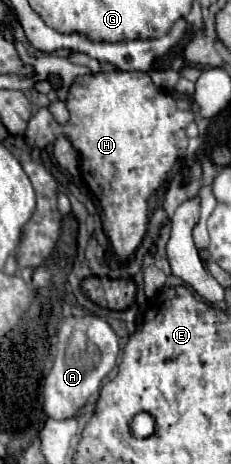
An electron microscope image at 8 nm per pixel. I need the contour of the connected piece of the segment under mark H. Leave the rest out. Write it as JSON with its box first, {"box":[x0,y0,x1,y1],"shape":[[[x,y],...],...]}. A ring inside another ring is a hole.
{"box":[58,71,194,263],"shape":[[[110,71],[98,75],[76,77],[70,85],[66,107],[70,121],[58,127],[58,133],[66,135],[74,149],[82,157],[82,177],[90,191],[98,197],[102,207],[102,229],[110,239],[112,255],[118,263],[126,263],[144,239],[148,225],[148,197],[162,185],[168,171],[186,149],[186,125],[194,121],[192,111],[178,111],[176,101],[166,91],[158,89],[148,73],[142,71]]]}

